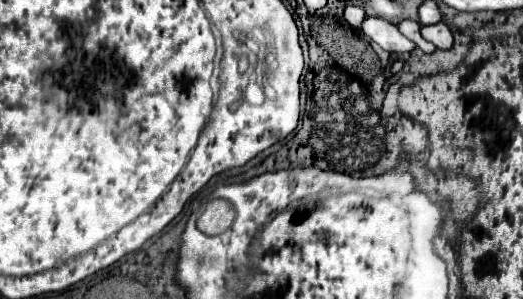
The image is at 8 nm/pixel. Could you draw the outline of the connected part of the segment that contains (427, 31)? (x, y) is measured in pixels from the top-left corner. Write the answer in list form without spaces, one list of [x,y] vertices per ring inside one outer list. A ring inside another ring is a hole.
[[[445,23],[425,25],[425,27],[421,27],[421,35],[427,41],[431,41],[437,49],[449,49],[453,45],[453,35]]]

